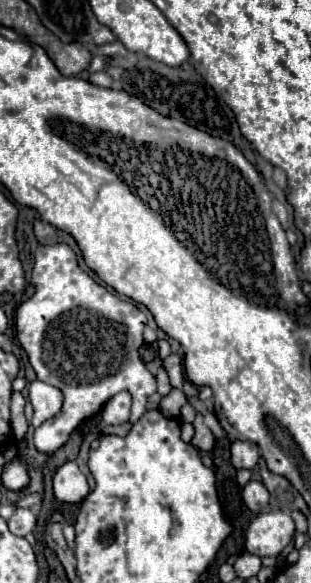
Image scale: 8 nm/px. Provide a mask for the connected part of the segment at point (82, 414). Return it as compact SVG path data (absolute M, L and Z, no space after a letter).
M68 244L38 246L32 268L32 284L36 292L16 308L16 334L22 348L28 354L32 368L38 374L38 380L56 386L64 394L62 410L54 418L46 420L36 428L36 448L44 454L52 454L54 450L58 450L82 420L94 416L120 390L128 390L132 394L130 422L136 422L146 412L148 396L156 392L156 378L150 374L150 370L144 366L140 358L140 346L144 344L142 332L146 328L146 314L134 304L124 302L106 288L98 286L84 270L80 270L76 254Z

